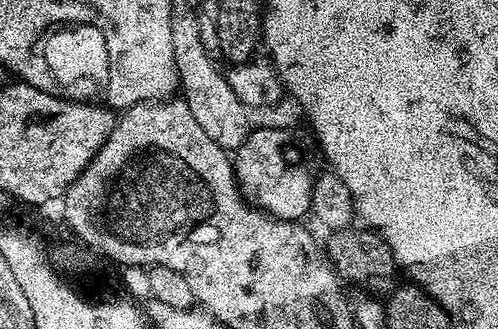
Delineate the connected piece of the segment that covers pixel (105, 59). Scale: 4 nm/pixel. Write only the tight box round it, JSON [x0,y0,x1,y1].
[43,23,109,101]

